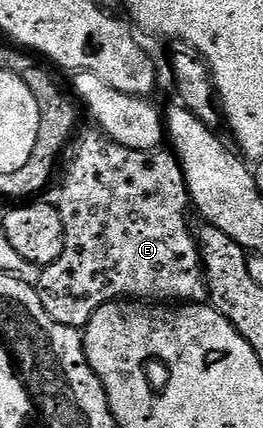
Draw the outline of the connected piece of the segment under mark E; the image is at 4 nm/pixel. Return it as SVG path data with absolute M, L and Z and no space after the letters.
M93 131L79 142L78 153L56 199L66 237L62 256L41 269L44 310L48 310L56 322L82 330L100 306L123 298L153 298L158 302L205 301L208 296L206 270L202 267L199 241L195 233L194 236L190 233L192 205L181 162L173 151L134 152L101 131Z

